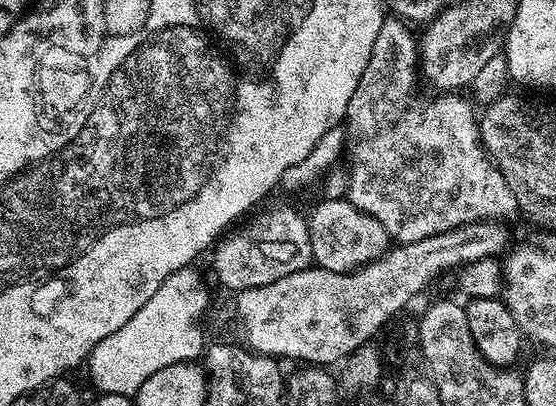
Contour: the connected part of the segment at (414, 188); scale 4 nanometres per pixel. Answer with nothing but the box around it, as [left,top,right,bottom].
[344,17,516,243]

